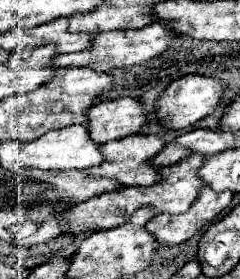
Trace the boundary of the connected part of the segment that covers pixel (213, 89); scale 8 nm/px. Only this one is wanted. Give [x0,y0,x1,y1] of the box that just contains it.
[156,75,224,129]

